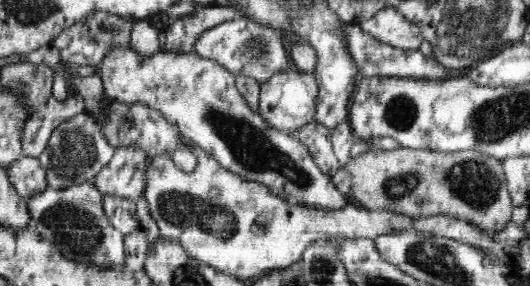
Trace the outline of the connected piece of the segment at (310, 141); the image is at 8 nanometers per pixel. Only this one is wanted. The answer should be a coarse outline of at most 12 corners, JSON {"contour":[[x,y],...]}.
{"contour":[[319,121],[295,134],[330,177],[339,169],[332,131]]}

